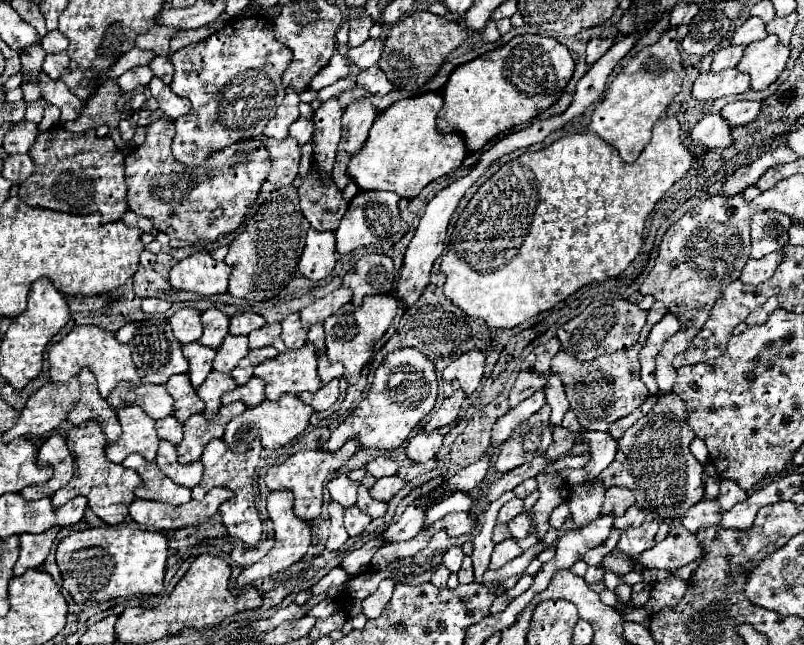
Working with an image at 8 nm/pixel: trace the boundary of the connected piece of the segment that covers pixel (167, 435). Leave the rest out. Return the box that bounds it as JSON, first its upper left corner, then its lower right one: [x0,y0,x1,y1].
[156,415,182,445]

